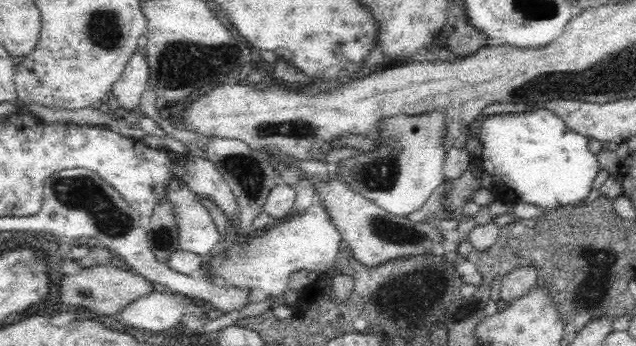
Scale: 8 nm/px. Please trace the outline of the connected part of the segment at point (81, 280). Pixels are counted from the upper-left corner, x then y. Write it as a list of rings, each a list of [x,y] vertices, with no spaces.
[[[111,264],[85,267],[73,275],[63,275],[57,281],[59,301],[67,307],[97,313],[97,315],[114,316],[135,298],[147,294],[149,290],[159,288],[155,283],[148,282],[141,274],[133,273],[131,269],[120,269]]]

